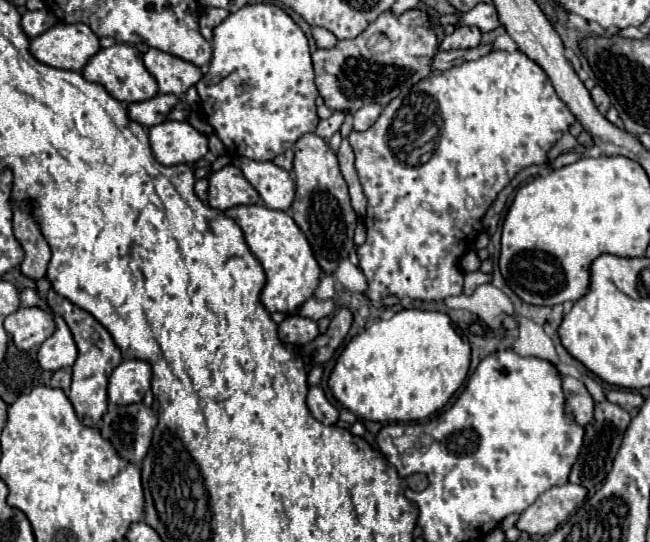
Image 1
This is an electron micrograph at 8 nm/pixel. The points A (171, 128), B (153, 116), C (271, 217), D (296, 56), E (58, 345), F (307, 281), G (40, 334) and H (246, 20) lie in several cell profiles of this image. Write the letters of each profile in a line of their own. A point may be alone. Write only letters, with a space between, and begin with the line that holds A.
A
B
C F
D H
E
G

